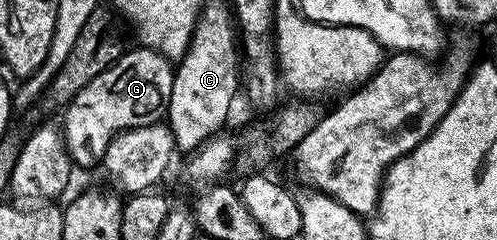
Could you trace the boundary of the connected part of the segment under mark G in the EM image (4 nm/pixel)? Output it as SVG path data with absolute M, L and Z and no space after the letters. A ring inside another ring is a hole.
M133 47L133 50L118 57L116 63L107 67L79 95L75 95L69 102L65 113L65 125L63 132L65 135L65 146L69 152L69 158L74 166L89 169L92 165L100 166L105 159L105 152L113 138L118 133L124 133L127 129L138 129L144 125L156 125L169 112L169 100L171 99L171 87L173 86L174 66L169 66L170 58L164 53L157 53L153 49L144 47Z

